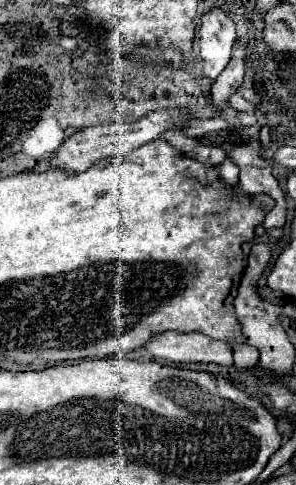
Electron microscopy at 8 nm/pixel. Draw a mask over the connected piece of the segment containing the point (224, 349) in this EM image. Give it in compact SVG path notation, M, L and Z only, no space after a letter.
M163 332L161 336L155 336L155 340L147 342L143 352L165 364L213 362L221 366L233 366L233 348L227 342L213 340L199 332Z

